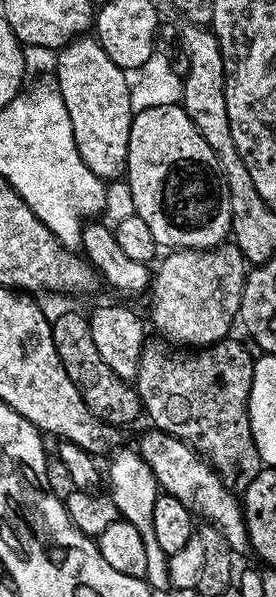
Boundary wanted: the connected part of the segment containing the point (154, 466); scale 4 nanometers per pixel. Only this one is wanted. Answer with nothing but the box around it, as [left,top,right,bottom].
[138,429,250,552]

